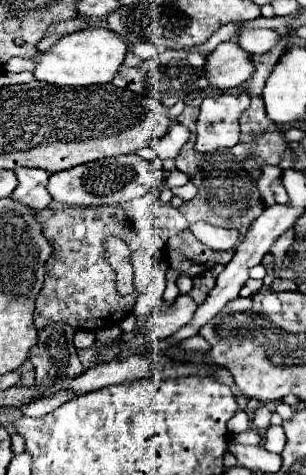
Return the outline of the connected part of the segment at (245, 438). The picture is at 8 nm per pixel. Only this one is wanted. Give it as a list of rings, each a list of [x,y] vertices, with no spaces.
[[[249,428],[244,432],[236,434],[234,440],[244,445],[258,445],[262,437],[256,429]]]

